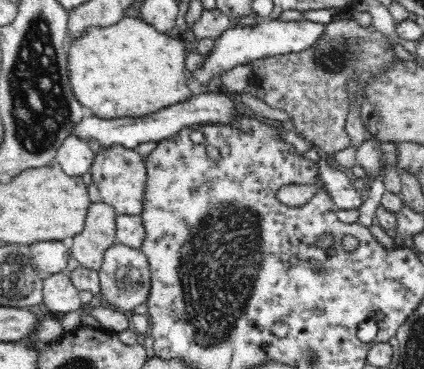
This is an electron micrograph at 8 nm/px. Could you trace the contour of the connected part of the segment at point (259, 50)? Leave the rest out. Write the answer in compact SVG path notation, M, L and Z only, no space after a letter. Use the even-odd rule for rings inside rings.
M261 18L255 26L237 25L227 29L215 43L215 51L204 60L203 67L190 74L191 81L208 85L209 81L219 73L225 73L236 66L246 65L249 62L269 57L277 57L287 53L295 53L312 47L319 40L325 27L321 23L311 21L283 21L278 19Z

